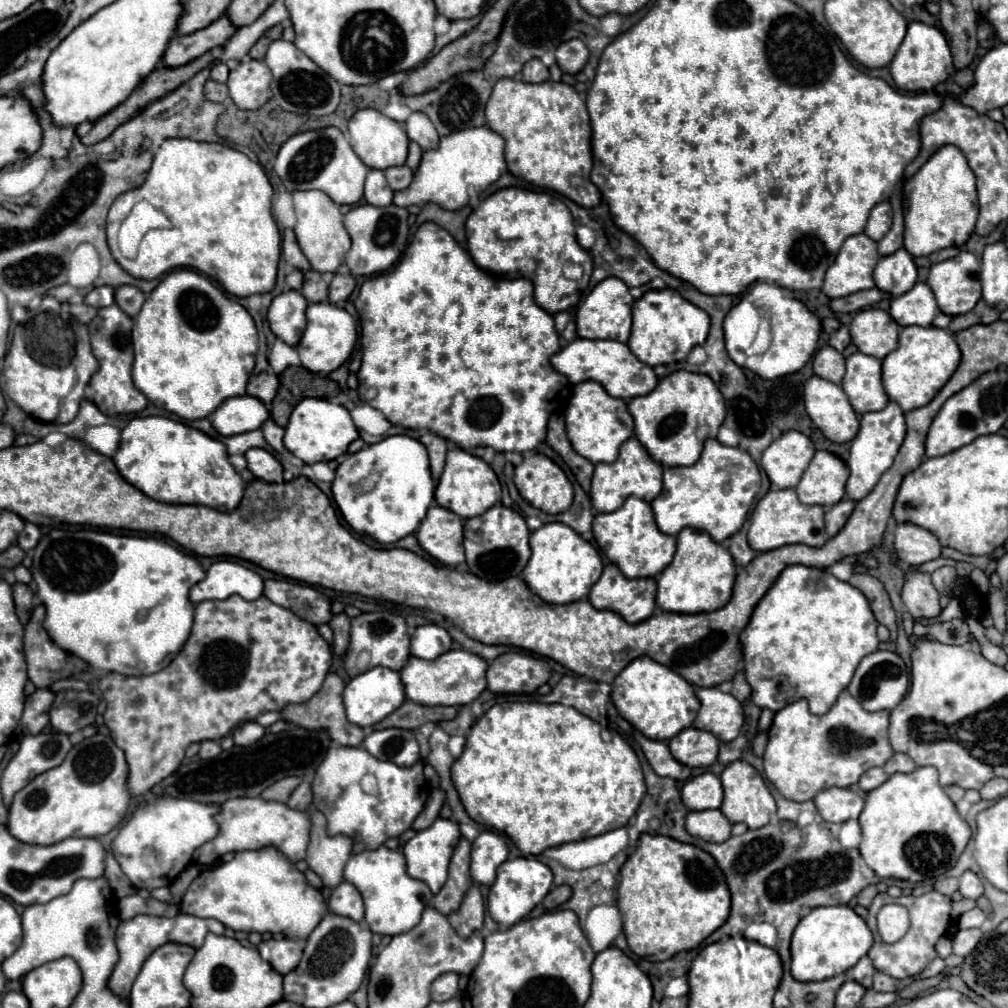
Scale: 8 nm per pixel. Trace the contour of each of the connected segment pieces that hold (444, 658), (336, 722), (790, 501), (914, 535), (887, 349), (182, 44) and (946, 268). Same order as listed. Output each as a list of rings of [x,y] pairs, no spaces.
[[[452,649],[440,655],[434,661],[424,661],[418,657],[410,657],[406,667],[400,671],[406,697],[420,705],[468,705],[486,689],[486,671],[488,661],[476,657],[466,649]]]
[[[328,673],[322,689],[310,701],[300,703],[300,705],[288,705],[288,707],[284,707],[282,709],[282,717],[284,717],[284,721],[288,721],[292,725],[306,727],[306,729],[326,729],[330,733],[332,741],[336,741],[342,747],[360,747],[360,743],[364,741],[366,733],[364,733],[362,727],[352,725],[346,719],[344,705],[342,705],[342,691],[344,691],[342,679],[336,673]]]
[[[770,489],[754,507],[750,519],[748,543],[754,551],[772,551],[790,543],[822,547],[828,541],[824,531],[824,509],[820,505],[800,503],[794,489]]]
[[[912,523],[896,527],[894,549],[896,549],[900,561],[904,561],[912,567],[938,559],[942,553],[938,539],[932,533],[928,533],[926,529],[912,525]]]
[[[864,309],[850,323],[852,343],[866,355],[884,359],[898,347],[900,325],[882,309]]]
[[[228,17],[216,19],[212,25],[190,33],[190,35],[174,35],[166,47],[166,53],[162,57],[162,65],[168,65],[170,69],[188,65],[188,61],[194,61],[196,57],[212,51],[214,47],[222,47],[232,35],[236,27],[228,21]]]
[[[960,251],[954,259],[932,265],[930,275],[928,275],[928,285],[934,291],[940,311],[946,315],[952,315],[952,317],[972,311],[974,305],[982,297],[982,287],[980,287],[978,275],[980,275],[980,259],[970,251]]]

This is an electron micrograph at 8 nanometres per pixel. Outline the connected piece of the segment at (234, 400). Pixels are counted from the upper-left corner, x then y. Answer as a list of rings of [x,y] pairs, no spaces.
[[[242,395],[242,397],[230,397],[226,399],[212,417],[212,425],[220,435],[236,435],[236,433],[248,433],[252,429],[260,429],[264,421],[268,421],[270,413],[266,405],[252,397],[252,395]]]

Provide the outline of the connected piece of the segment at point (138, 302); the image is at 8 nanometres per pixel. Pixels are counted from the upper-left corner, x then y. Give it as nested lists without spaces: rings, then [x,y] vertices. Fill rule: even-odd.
[[[122,285],[114,291],[114,303],[124,311],[128,313],[132,319],[140,313],[142,305],[144,305],[146,297],[144,293],[138,289],[138,287],[132,287],[132,285]]]

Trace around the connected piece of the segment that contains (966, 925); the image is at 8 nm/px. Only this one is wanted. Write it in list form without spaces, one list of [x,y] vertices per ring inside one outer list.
[[[974,907],[974,909],[966,911],[964,915],[960,915],[958,927],[960,929],[978,929],[978,927],[982,927],[984,921],[986,921],[986,915],[978,907]]]

